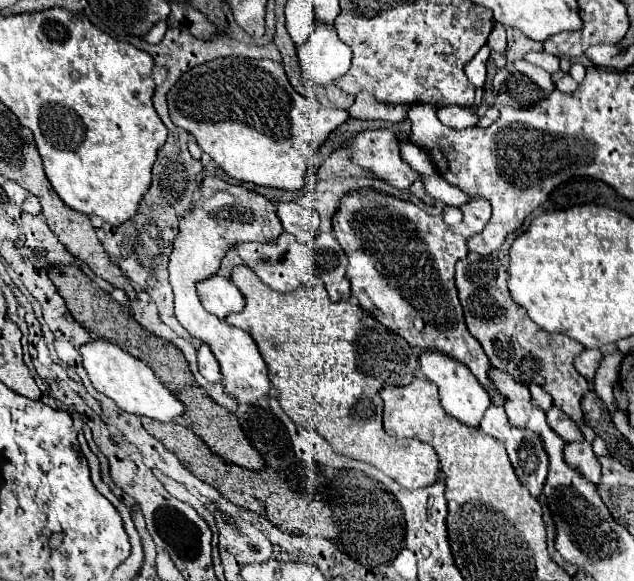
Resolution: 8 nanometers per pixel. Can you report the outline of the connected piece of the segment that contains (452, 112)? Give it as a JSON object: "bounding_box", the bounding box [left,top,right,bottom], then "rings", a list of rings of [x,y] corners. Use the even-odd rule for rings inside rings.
{"bounding_box":[437,105,477,128],"rings":[[[455,105],[439,108],[437,116],[447,126],[453,126],[453,128],[467,128],[477,124],[477,116],[469,108],[459,108]]]}

